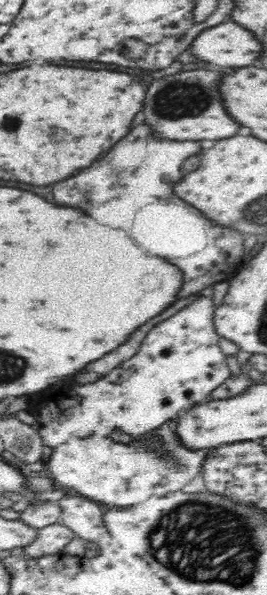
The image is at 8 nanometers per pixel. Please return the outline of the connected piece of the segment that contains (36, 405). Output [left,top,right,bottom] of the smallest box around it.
[27,296,230,448]

